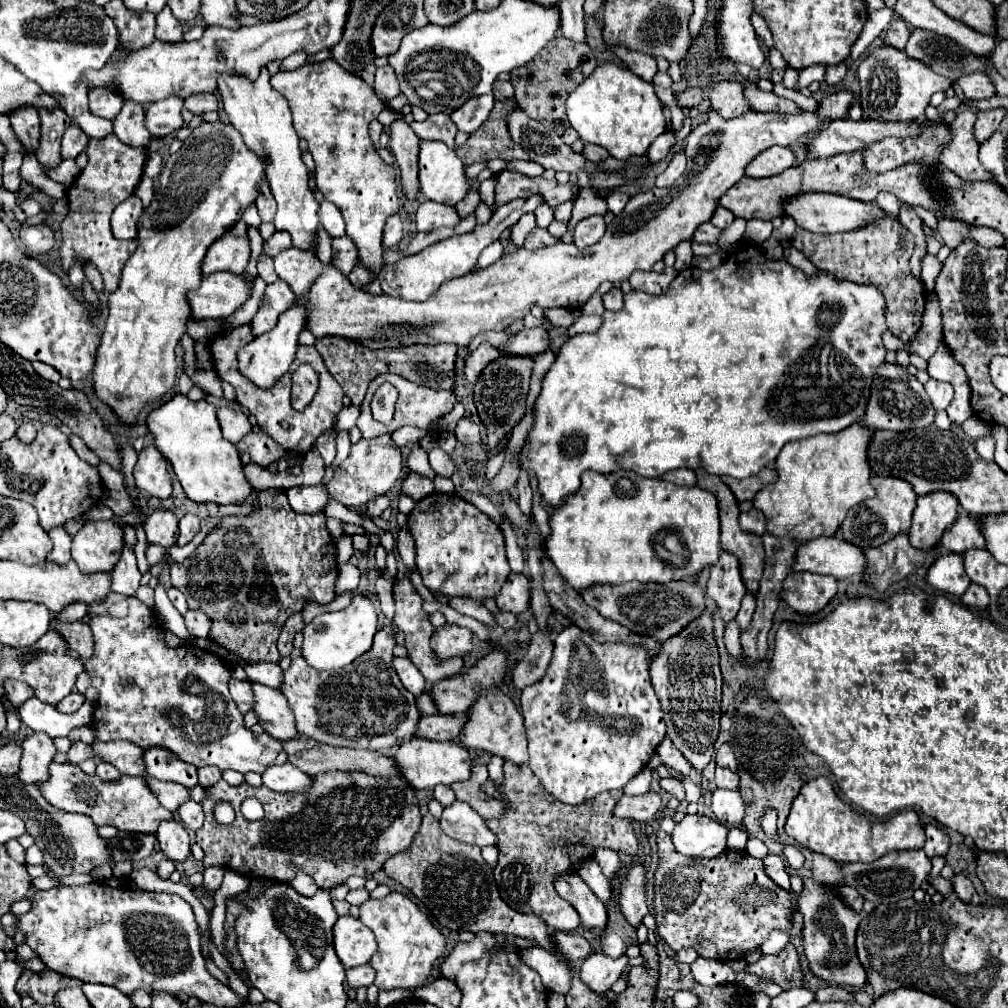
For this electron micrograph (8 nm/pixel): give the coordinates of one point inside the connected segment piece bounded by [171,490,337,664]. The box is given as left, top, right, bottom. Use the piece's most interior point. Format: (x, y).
(252, 572)

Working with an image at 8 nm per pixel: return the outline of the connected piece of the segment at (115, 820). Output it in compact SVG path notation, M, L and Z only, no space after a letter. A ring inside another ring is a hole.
M51 764L51 778L45 784L39 784L43 796L57 808L67 812L87 814L97 826L111 824L123 832L141 832L141 834L155 834L157 826L163 820L171 820L173 812L163 808L159 800L145 788L143 780L137 776L121 776L113 784L105 784L97 780L97 776L85 774L79 766L73 764Z

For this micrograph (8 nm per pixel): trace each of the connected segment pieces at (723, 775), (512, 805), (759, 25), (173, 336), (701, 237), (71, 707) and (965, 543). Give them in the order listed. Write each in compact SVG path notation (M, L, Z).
M717 766L717 772L715 772L715 784L717 788L727 788L727 790L737 790L737 784L739 784L739 776L727 768L719 768Z
M505 762L503 772L503 794L491 782L483 784L483 790L489 796L499 796L505 806L505 816L501 820L487 822L487 826L499 840L499 862L493 870L499 894L513 910L521 914L539 916L547 924L547 928L573 932L581 924L579 916L575 914L575 908L569 902L557 896L553 888L553 878L563 870L577 870L583 860L591 858L593 848L597 846L611 848L617 852L625 850L627 854L637 852L639 840L631 828L631 820L617 820L613 816L613 808L623 792L603 792L597 794L593 802L569 806L557 802L543 788L543 784L537 780L537 776L527 764Z
M752 13L751 15L751 23L755 29L755 32L759 39L769 48L773 48L774 42L772 34L767 26L763 17L761 17L757 13Z
M203 122L199 128L193 130L193 134L183 142L181 150L171 154L161 176L159 176L159 186L151 204L143 210L141 218L139 218L139 246L137 250L133 252L133 256L129 258L129 262L125 264L123 268L123 276L119 280L119 288L109 294L109 318L105 322L105 330L103 330L103 338L101 338L101 344L97 348L97 354L95 354L95 366L93 366L93 390L97 394L97 398L107 404L117 416L121 422L125 422L127 426L133 426L137 422L137 416L139 412L143 410L145 404L149 402L155 402L159 398L163 398L167 392L173 390L175 386L175 378L177 378L177 358L175 358L175 346L179 344L181 336L187 332L187 322L191 320L191 306L189 306L189 300L187 300L187 292L193 290L193 288L199 288L201 284L201 262L205 258L205 252L207 248L221 236L225 234L229 228L233 228L233 224L241 218L241 212L245 206L249 206L255 198L257 198L257 184L265 178L265 160L261 160L255 152L251 152L249 148L245 148L243 140L241 140L241 134L231 126L231 124L223 124L223 122Z
M709 222L709 224L701 224L701 228L697 228L697 232L695 232L695 240L701 242L701 244L703 244L703 242L715 244L717 238L719 238L719 234L721 234L721 230L715 228L711 222Z
M71 692L65 700L61 700L61 702L57 704L57 710L65 712L65 714L71 714L71 712L79 710L81 704L83 704L83 696L81 696L79 692Z
M971 516L957 518L957 522L945 532L941 546L945 546L949 552L955 554L963 554L969 548L985 548L979 520Z

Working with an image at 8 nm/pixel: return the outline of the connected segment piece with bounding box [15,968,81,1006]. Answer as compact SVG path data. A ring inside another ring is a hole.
M47 968L41 972L23 970L19 976L19 982L15 986L15 992L19 996L31 996L35 1000L35 1004L47 1006L47 1004L53 1004L55 994L65 986L81 986L81 982L73 980L73 978L57 976L57 972L47 970Z

